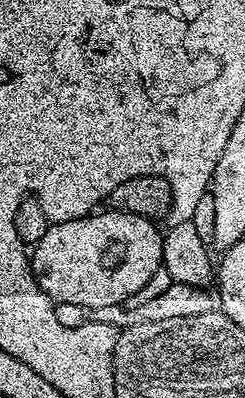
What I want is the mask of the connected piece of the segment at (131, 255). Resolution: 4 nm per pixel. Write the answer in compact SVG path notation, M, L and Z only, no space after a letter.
M102 212L51 223L48 231L44 231L44 239L40 239L29 254L30 270L34 272L36 283L59 306L78 305L79 310L125 306L128 298L136 295L136 291L140 291L140 287L144 287L144 283L148 283L163 264L163 234L158 231L159 226L155 222L131 213Z

